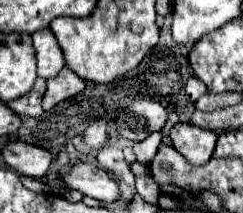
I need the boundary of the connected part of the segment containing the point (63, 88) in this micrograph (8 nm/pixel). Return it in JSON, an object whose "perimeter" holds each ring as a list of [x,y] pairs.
{"perimeter":[[[67,66],[55,76],[47,80],[47,90],[43,96],[43,110],[51,110],[55,104],[63,102],[69,96],[79,94],[85,88],[85,82],[75,76],[73,70],[69,70]]]}

